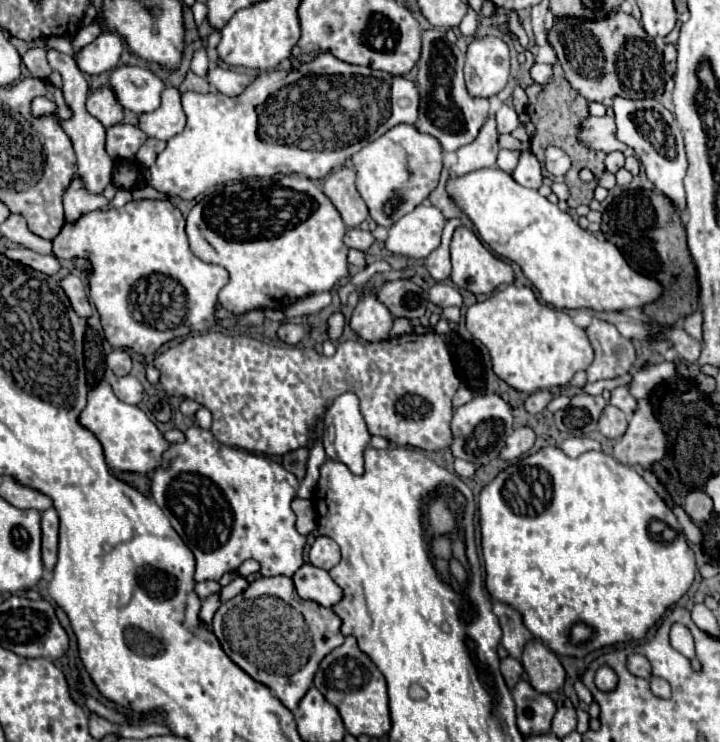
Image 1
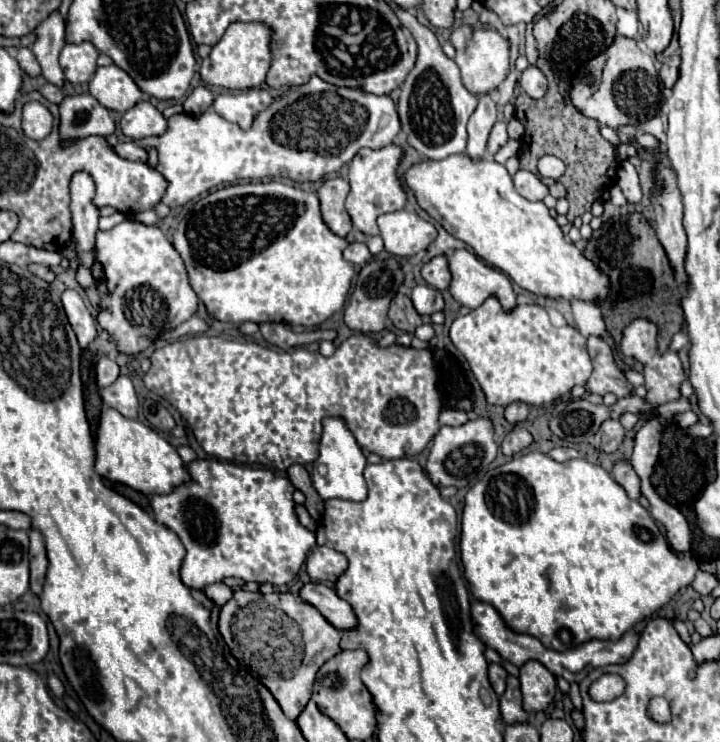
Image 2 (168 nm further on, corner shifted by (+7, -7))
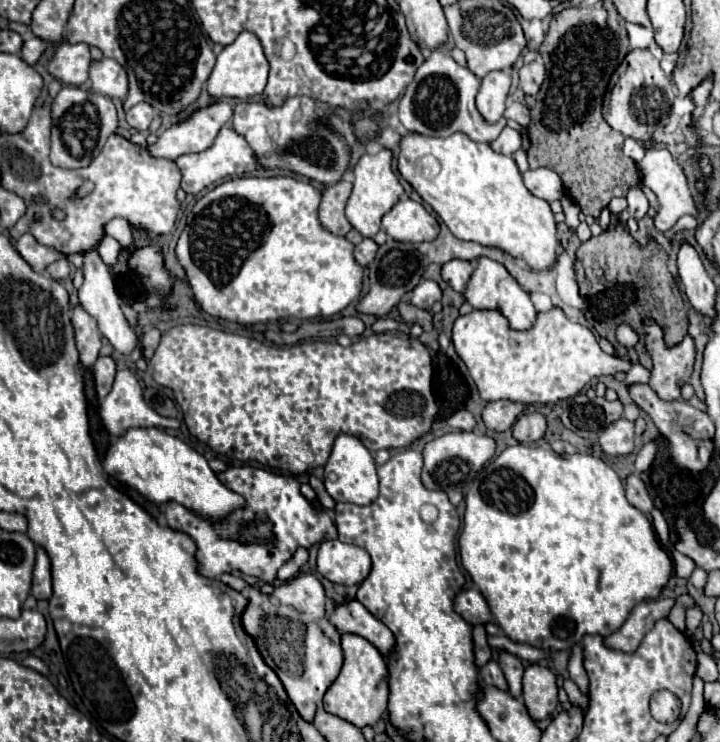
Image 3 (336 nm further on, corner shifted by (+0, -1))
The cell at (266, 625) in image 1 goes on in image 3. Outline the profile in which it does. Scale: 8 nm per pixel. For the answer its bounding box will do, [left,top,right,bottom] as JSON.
[242,574,342,722]

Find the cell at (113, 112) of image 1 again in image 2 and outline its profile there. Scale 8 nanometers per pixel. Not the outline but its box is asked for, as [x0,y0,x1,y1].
[59,94,115,144]

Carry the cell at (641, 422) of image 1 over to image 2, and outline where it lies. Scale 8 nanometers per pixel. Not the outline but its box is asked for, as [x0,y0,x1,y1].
[611,460,641,498]

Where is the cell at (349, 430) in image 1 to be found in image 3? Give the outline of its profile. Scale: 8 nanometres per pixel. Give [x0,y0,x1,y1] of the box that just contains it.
[324,434,378,506]

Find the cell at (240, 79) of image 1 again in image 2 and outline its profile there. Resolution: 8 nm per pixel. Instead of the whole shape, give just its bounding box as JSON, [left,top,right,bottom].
[213,88,271,128]

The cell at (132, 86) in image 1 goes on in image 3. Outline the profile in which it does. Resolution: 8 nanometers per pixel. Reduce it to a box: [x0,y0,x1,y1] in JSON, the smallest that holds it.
[90,58,128,100]

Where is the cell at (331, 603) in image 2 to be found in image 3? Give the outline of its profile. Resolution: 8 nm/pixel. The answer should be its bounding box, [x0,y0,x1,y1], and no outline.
[328,600,396,660]

